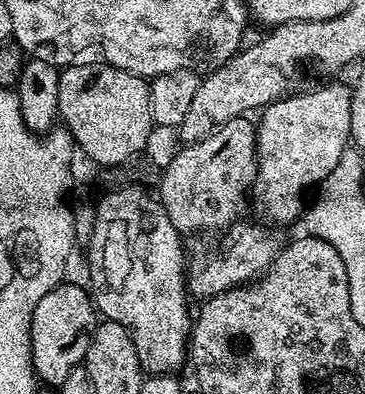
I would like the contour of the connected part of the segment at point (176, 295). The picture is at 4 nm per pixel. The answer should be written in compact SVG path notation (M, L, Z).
M124 186L121 190L112 190L104 199L96 202L96 219L94 220L94 232L90 236L86 253L88 253L88 278L92 281L90 285L90 293L96 309L107 321L114 324L122 324L122 328L126 328L130 332L130 340L134 340L134 352L138 352L138 360L140 368L145 375L154 374L176 374L179 366L185 365L186 359L189 357L188 344L190 341L190 310L188 314L188 302L190 296L186 287L186 265L184 266L184 246L182 236L174 228L174 224L170 224L170 216L166 216L164 207L160 205L155 197L152 198L140 186Z

